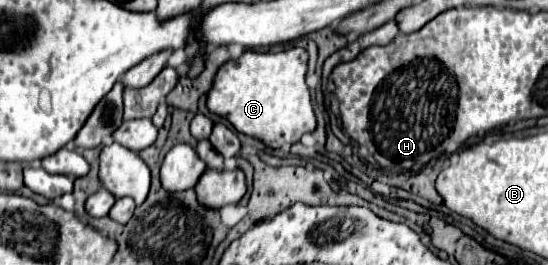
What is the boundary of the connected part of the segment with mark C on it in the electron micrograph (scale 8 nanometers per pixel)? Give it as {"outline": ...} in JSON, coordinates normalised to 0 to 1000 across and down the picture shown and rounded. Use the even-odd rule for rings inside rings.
{"outline":[[[533,177],[511,200],[445,192],[442,215],[412,230],[401,253],[376,396],[387,426],[412,442],[431,494],[467,517],[496,562],[536,547],[555,502],[569,502],[577,487],[569,366],[555,306],[558,268],[562,192],[551,177]]]}

